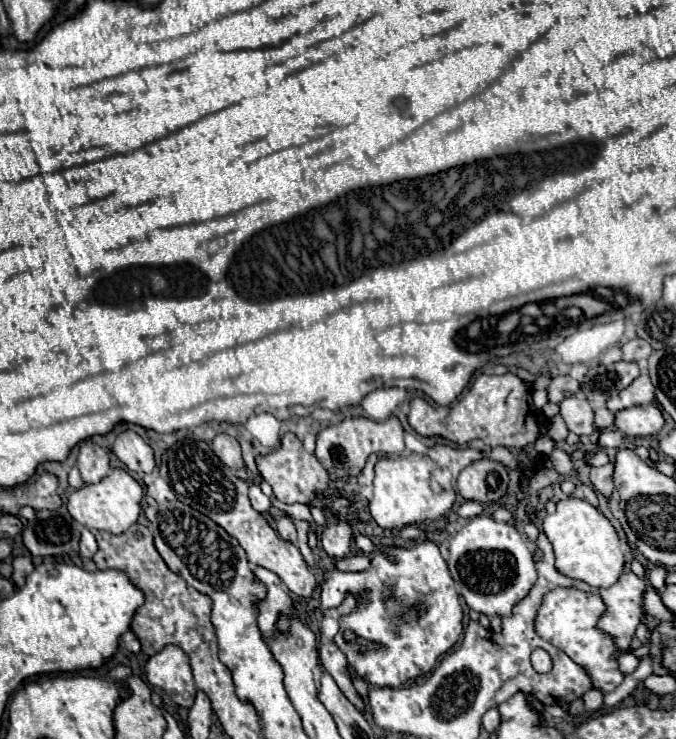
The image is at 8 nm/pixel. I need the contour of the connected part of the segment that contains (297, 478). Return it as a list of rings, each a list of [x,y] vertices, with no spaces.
[[[292,433],[284,435],[278,451],[258,459],[258,469],[260,469],[262,477],[272,485],[276,499],[282,503],[310,503],[314,497],[320,495],[320,491],[316,491],[314,485],[318,481],[328,483],[328,475],[324,473],[324,467],[316,461],[314,455],[310,455],[302,449],[302,443]]]

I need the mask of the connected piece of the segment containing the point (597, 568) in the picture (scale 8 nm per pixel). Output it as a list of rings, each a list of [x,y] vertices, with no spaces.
[[[568,497],[558,501],[556,511],[542,521],[544,533],[550,539],[556,555],[556,569],[570,577],[580,579],[592,587],[610,587],[624,571],[624,553],[616,529],[610,521],[590,503]]]

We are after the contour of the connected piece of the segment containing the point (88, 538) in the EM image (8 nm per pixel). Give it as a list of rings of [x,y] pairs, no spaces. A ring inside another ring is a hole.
[[[84,529],[82,539],[80,539],[80,555],[82,557],[94,557],[96,551],[98,551],[98,545],[96,545],[96,539],[94,539],[92,531]]]

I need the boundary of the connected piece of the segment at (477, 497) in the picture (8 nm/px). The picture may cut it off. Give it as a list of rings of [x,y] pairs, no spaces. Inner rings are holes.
[[[480,459],[468,465],[458,475],[458,493],[466,501],[494,503],[506,495],[506,489],[508,489],[506,467],[490,459]]]

